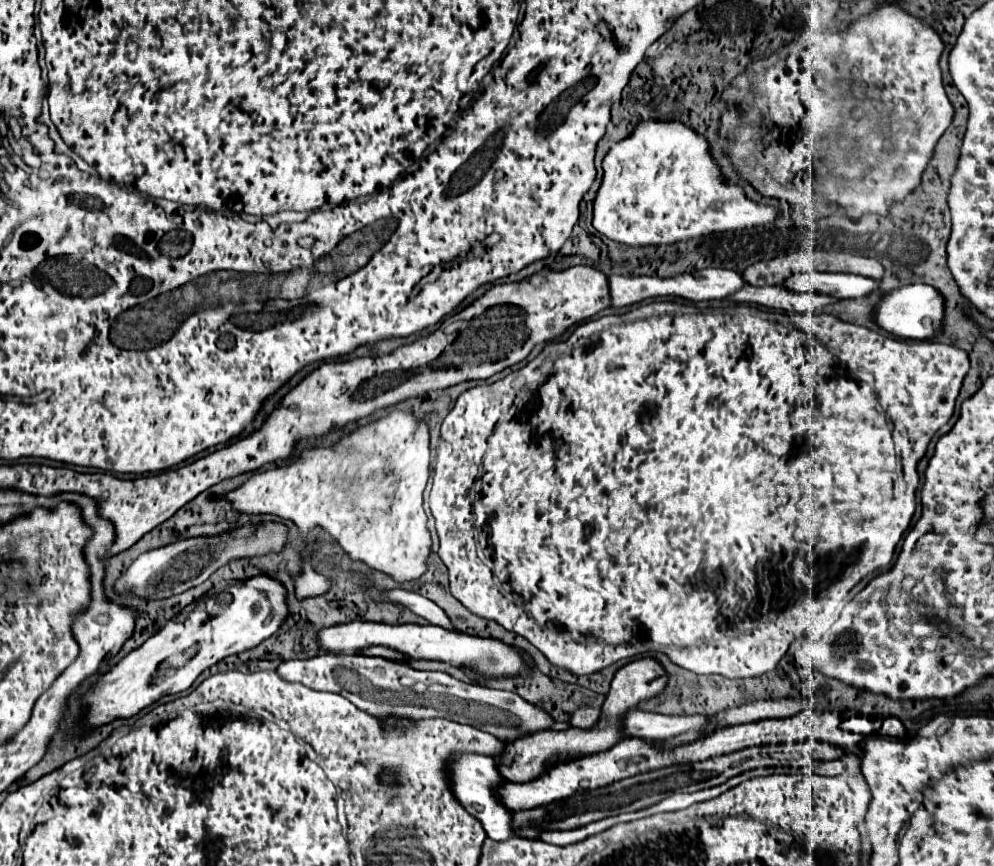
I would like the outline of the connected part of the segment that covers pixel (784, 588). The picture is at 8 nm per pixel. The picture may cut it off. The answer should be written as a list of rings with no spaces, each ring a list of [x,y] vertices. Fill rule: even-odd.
[[[647,303],[637,307],[635,311],[627,315],[607,315],[589,323],[579,325],[571,337],[563,343],[547,343],[545,349],[529,361],[525,367],[509,373],[507,377],[491,383],[491,385],[477,385],[473,389],[467,389],[459,395],[455,407],[449,411],[441,425],[441,437],[439,437],[439,449],[437,449],[437,463],[435,463],[435,475],[433,475],[433,489],[431,489],[431,511],[437,521],[437,535],[441,541],[439,557],[449,569],[449,587],[455,599],[459,599],[469,611],[473,611],[479,617],[497,621],[507,631],[513,631],[521,637],[525,637],[531,645],[535,645],[553,665],[573,671],[575,675],[591,675],[597,673],[619,659],[635,657],[635,655],[647,655],[647,653],[663,653],[669,659],[673,659],[675,665],[689,669],[693,673],[717,673],[725,675],[729,679],[735,677],[757,677],[777,667],[781,657],[787,653],[793,639],[803,635],[803,597],[807,597],[807,573],[821,575],[825,581],[825,591],[833,589],[833,593],[849,593],[863,577],[869,573],[885,567],[891,563],[895,555],[895,547],[907,527],[911,525],[911,519],[915,515],[915,491],[919,485],[917,475],[917,463],[927,451],[927,445],[931,443],[933,435],[951,419],[955,401],[963,383],[963,377],[969,371],[969,357],[963,349],[957,349],[955,345],[922,340],[917,343],[913,340],[901,340],[892,335],[881,335],[877,331],[865,329],[851,323],[843,323],[833,315],[765,315],[763,311],[745,309],[745,305],[733,305],[733,307],[721,307],[721,309],[697,309],[697,307],[685,307],[677,303]],[[881,545],[885,547],[885,553],[879,553]],[[807,553],[809,553],[809,565],[817,565],[817,571],[813,567],[805,569],[807,565]]]

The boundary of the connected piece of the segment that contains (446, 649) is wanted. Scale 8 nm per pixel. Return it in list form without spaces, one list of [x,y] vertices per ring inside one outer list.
[[[353,621],[347,625],[335,625],[319,631],[319,643],[323,651],[331,653],[355,653],[357,649],[365,649],[369,645],[385,645],[397,649],[413,659],[439,659],[457,667],[471,667],[477,673],[491,675],[491,677],[507,677],[517,675],[525,667],[523,657],[509,645],[497,639],[479,639],[459,631],[445,631],[437,625],[385,625],[385,623],[365,623]]]

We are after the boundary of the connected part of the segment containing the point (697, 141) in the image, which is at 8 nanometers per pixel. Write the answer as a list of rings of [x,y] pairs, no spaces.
[[[645,119],[641,121],[633,135],[619,141],[617,145],[611,147],[611,151],[605,155],[603,159],[603,181],[601,181],[601,187],[597,191],[597,197],[595,197],[595,203],[593,203],[593,227],[617,241],[617,243],[625,243],[625,245],[669,245],[669,243],[677,243],[677,241],[683,241],[683,239],[693,239],[693,237],[703,237],[703,235],[709,235],[709,233],[715,233],[715,231],[729,231],[729,229],[745,229],[745,227],[753,227],[753,225],[763,225],[763,223],[771,223],[777,215],[777,209],[773,205],[763,205],[763,203],[753,203],[745,197],[745,193],[741,191],[741,187],[737,183],[723,183],[719,181],[719,171],[707,151],[707,141],[697,135],[693,129],[689,129],[689,125],[685,123],[679,123],[679,121],[653,121],[653,119]]]

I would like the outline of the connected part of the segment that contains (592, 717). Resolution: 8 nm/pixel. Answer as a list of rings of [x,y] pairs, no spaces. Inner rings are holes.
[[[581,707],[577,709],[571,719],[569,719],[569,725],[571,727],[577,727],[577,729],[593,729],[597,725],[601,717],[601,709],[593,709],[593,707]]]

